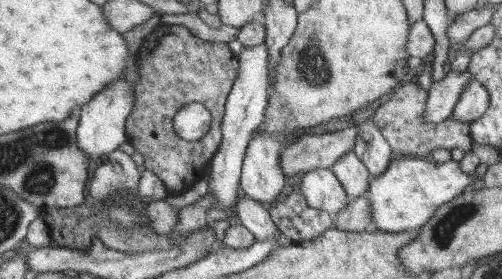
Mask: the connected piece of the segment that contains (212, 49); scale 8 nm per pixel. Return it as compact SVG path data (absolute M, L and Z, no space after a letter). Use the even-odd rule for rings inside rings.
M161 24L147 35L138 53L140 65L139 79L136 81L134 91L136 100L134 109L127 120L127 139L144 159L146 169L152 170L161 178L166 188L172 194L182 193L189 189L198 179L205 175L209 162L217 153L221 143L221 119L225 117L229 91L233 91L235 80L238 79L239 64L237 57L227 47L228 43L201 40L193 37L189 29L182 25ZM193 102L201 103L213 115L210 131L197 141L181 139L174 130L174 115L184 106Z

